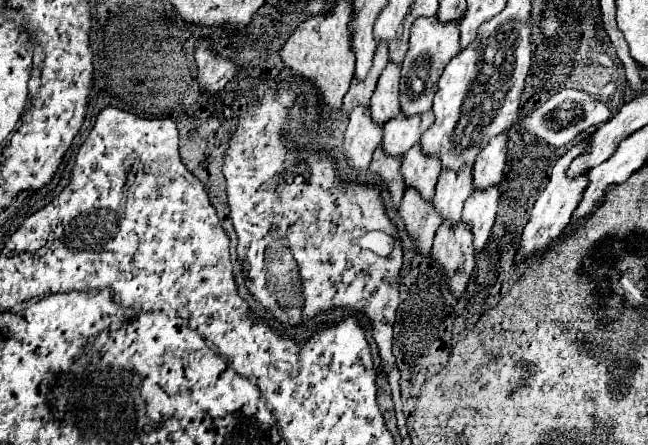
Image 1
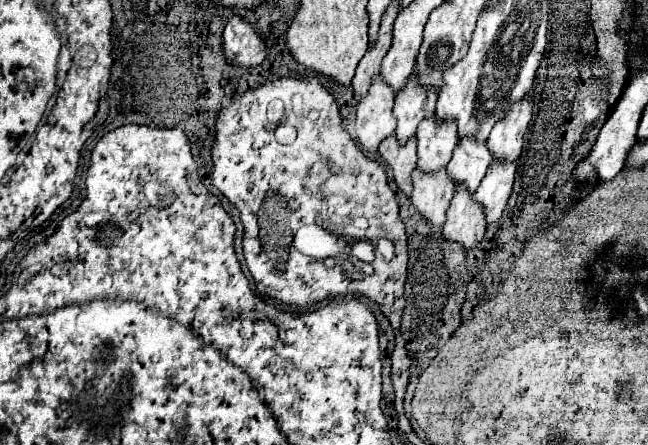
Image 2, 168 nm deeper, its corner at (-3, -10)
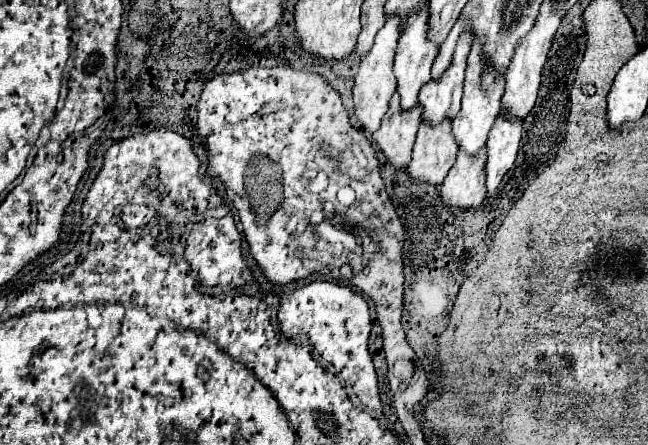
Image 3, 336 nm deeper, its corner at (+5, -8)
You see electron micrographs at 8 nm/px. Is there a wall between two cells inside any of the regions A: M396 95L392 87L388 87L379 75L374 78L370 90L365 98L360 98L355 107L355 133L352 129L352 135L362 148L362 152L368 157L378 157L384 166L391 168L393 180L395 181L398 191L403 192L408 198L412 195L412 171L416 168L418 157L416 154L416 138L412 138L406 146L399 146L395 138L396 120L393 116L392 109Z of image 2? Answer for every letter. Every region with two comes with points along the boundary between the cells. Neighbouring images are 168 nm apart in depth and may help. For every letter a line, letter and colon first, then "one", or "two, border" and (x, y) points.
A: two, border (394, 134), (387, 137), (378, 146), (377, 156)

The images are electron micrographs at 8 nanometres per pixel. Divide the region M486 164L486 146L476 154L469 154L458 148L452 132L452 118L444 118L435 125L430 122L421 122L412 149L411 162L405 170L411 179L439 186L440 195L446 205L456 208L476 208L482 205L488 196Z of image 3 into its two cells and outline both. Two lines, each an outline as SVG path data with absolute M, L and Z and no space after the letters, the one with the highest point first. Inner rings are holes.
M444 118L435 125L421 122L412 149L411 162L405 170L411 179L441 186L456 161L457 150L452 118Z
M486 146L476 154L469 154L458 148L456 161L439 186L445 204L456 208L476 208L482 205L488 196L486 164Z

